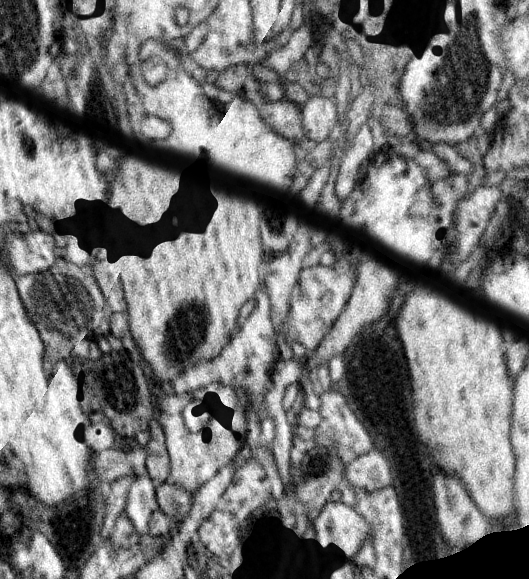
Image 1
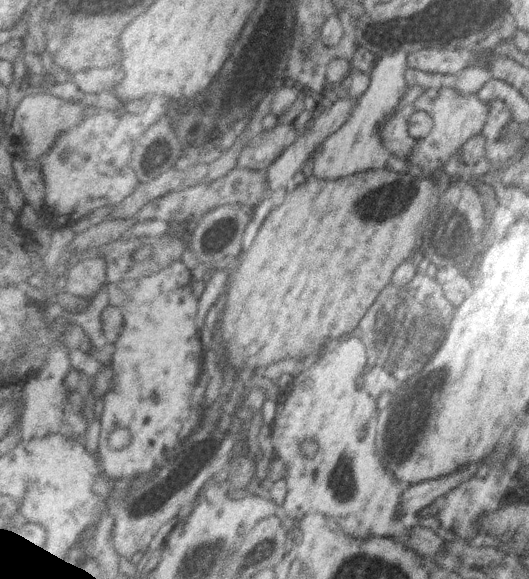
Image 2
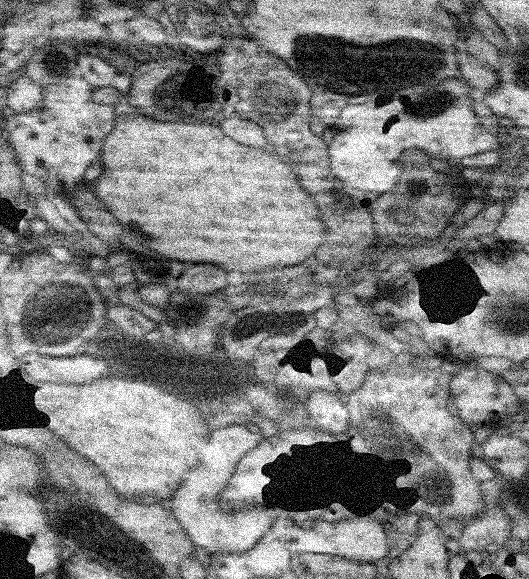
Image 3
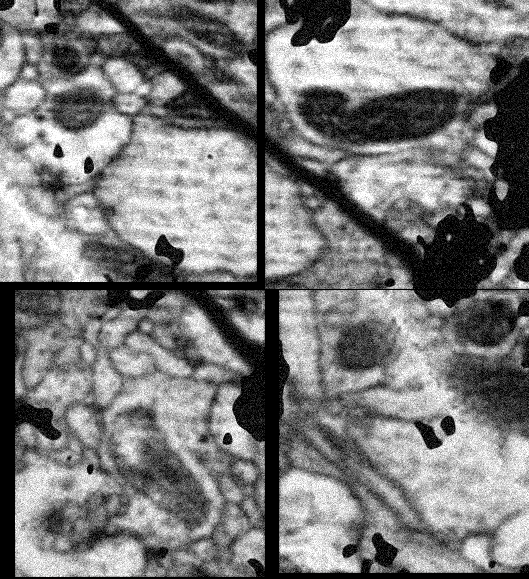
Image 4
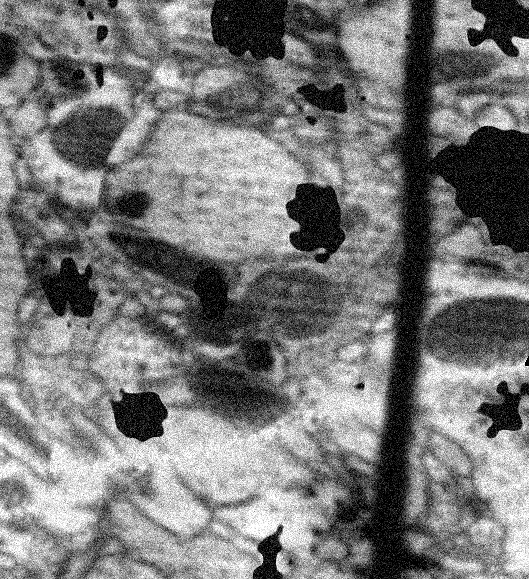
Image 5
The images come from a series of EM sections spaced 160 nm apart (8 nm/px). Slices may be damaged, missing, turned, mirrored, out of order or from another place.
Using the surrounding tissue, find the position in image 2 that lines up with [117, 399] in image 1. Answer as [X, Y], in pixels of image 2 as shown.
[458, 218]

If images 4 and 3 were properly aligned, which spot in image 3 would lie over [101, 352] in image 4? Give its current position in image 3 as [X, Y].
[333, 332]

